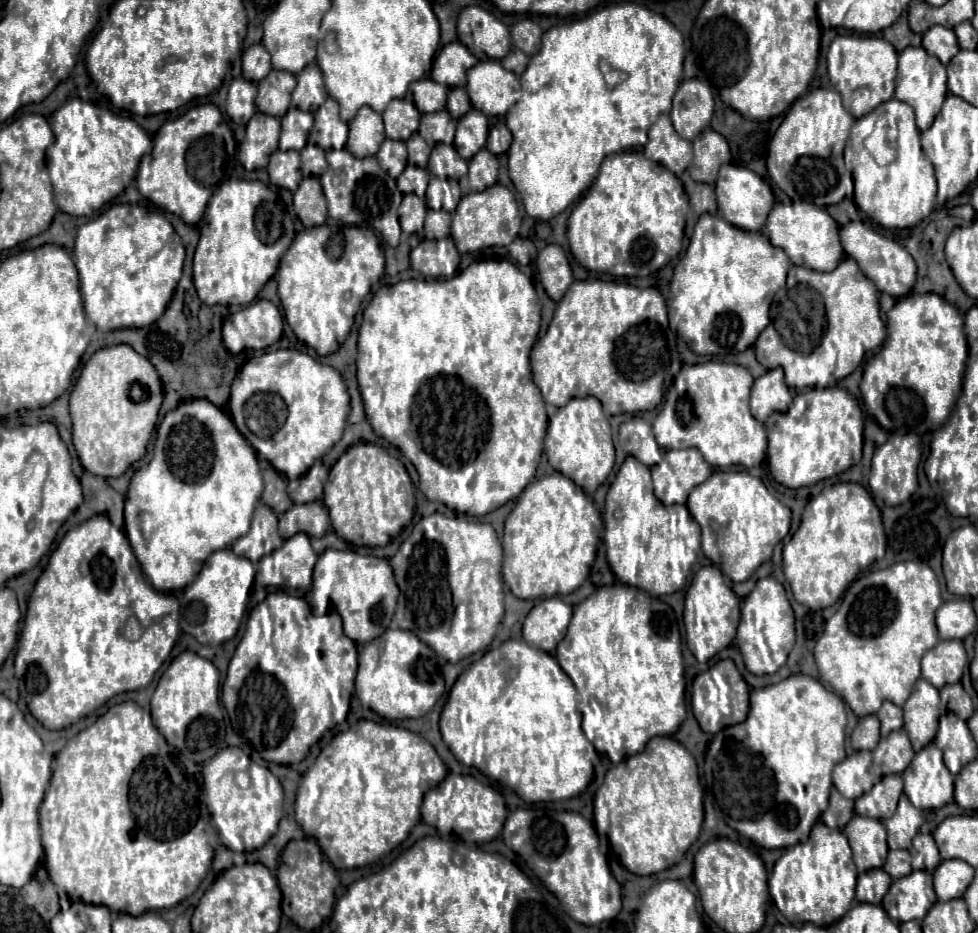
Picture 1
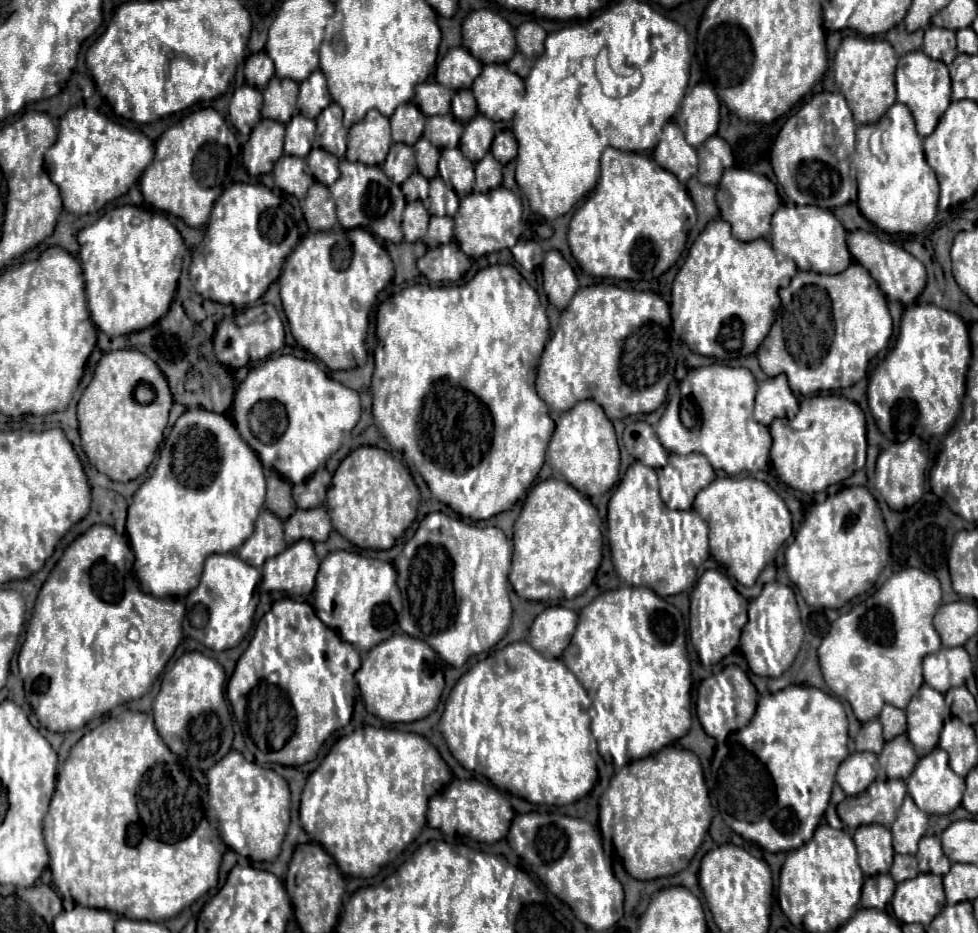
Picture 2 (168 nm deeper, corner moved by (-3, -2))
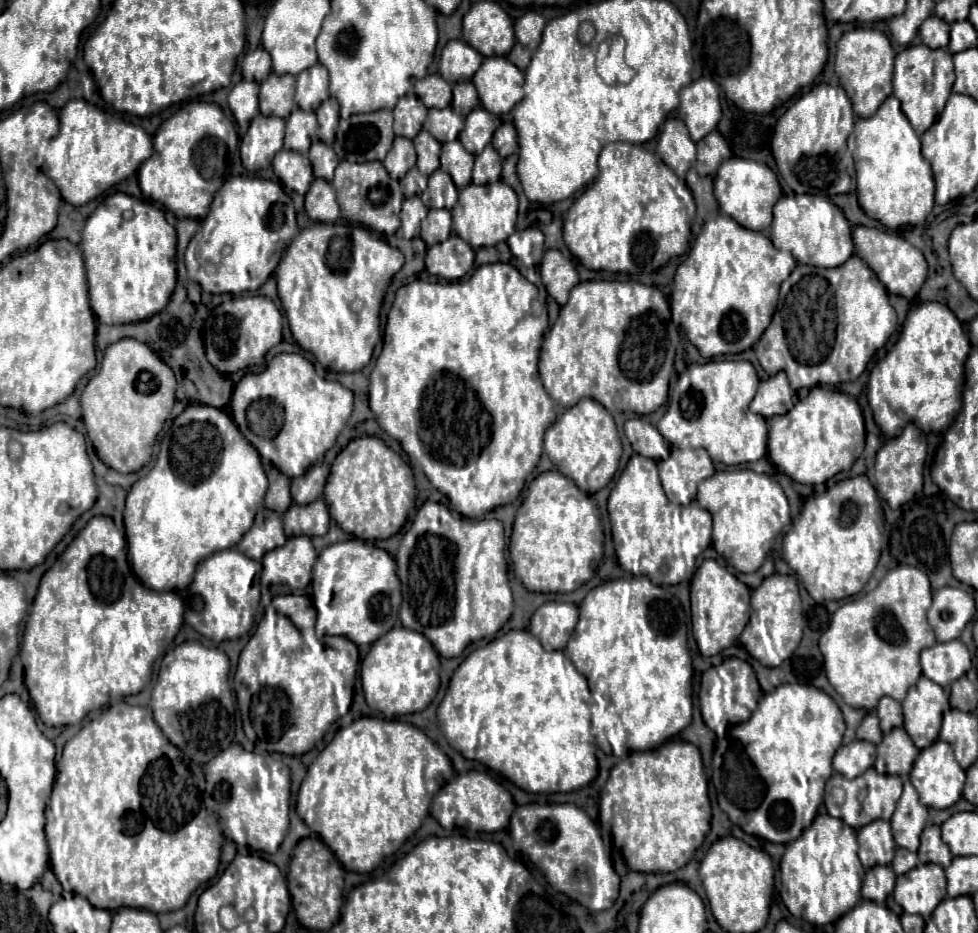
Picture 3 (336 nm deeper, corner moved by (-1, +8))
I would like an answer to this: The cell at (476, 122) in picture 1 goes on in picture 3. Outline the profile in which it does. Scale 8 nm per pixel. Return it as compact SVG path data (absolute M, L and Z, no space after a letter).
M475 108L465 118L465 128L459 134L459 140L465 146L465 150L469 150L471 154L481 154L481 150L491 142L493 132L495 132L495 124L491 114L485 112L483 108Z

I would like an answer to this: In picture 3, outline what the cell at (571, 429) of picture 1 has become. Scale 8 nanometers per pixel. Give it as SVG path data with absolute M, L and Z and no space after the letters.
M583 398L579 404L567 408L545 432L545 454L551 458L557 470L577 482L581 490L595 494L611 482L619 466L621 438L617 434L615 420L611 420L611 414L605 406L591 398Z

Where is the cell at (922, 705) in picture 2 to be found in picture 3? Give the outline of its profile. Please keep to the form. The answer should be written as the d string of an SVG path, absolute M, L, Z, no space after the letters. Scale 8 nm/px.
M921 676L915 686L909 688L903 704L903 728L913 740L913 744L923 750L931 746L941 730L943 710L947 706L945 690L933 680Z

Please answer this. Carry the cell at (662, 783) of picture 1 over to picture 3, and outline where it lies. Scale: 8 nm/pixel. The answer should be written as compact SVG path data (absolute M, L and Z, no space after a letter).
M671 740L657 750L631 752L609 774L599 801L600 830L612 832L614 846L623 852L627 866L635 872L675 872L685 866L703 844L711 824L711 802L707 796L707 778L703 774L701 752L697 746Z

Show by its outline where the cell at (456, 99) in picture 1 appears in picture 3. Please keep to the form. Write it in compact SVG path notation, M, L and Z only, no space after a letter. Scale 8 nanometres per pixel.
M457 82L453 86L453 102L451 108L461 114L467 116L469 110L475 110L479 106L479 98L477 98L477 90L473 86L473 82Z

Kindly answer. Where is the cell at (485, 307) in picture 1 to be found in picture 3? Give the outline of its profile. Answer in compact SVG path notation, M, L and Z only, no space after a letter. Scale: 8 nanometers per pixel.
M495 262L495 264L485 264L479 266L467 280L457 280L457 282L437 282L429 284L423 280L415 280L403 288L397 290L393 308L387 316L387 326L385 326L385 336L383 336L383 350L377 358L377 364L371 372L371 384L369 384L369 406L379 422L379 426L395 440L401 442L403 450L407 452L409 458L417 460L429 478L429 482L449 498L451 508L459 512L461 516L479 520L487 512L491 512L497 506L513 502L523 486L525 478L535 470L539 464L541 452L543 452L543 434L545 430L553 424L555 420L555 410L553 410L553 400L543 388L543 382L539 380L539 370L537 370L537 360L539 360L539 350L543 342L543 332L547 328L547 306L545 300L541 300L537 286L527 282L519 270L511 264Z

